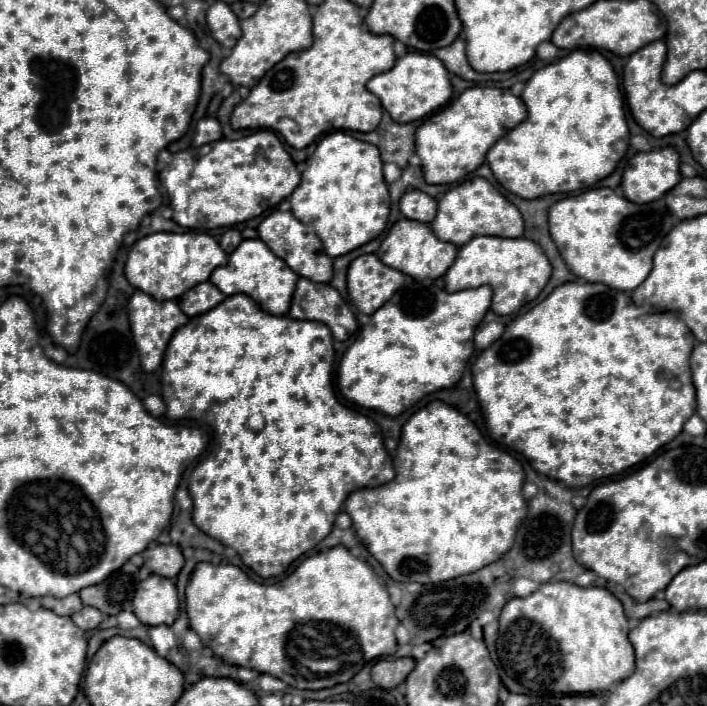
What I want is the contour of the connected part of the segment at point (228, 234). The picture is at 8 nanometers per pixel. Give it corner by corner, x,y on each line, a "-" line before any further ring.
227,229
221,235
221,247
225,249
225,253
233,253
233,249
237,249
237,245
243,241
241,233
237,229

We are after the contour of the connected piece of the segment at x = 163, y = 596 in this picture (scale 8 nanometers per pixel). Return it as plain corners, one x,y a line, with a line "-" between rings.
147,577
133,597
133,613
145,625
173,625
179,617
177,587
167,577

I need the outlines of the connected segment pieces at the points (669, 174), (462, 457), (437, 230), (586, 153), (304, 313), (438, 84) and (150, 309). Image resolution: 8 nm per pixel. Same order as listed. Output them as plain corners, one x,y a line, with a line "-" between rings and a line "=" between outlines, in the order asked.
663,147
633,155
623,173
621,189
629,201
649,203
673,189
677,181
681,181
679,153
675,147
=
431,401
427,403
423,409
415,411
409,421
403,425
403,433
401,433
401,441
397,445
397,451
395,451
395,459
393,459
393,465
395,465
395,479
385,483
385,485
379,485
379,487
369,487
369,489
359,489
359,491
353,491
347,501
345,501
345,511
349,513
349,517
353,519
353,529
357,531
357,535
361,537
361,541
365,543
365,547
369,549
369,553
383,565
383,569
395,579
395,581
401,581
401,583
407,583
407,581
417,581
417,583
439,583
439,581
449,581
449,579
455,579
459,575
467,575
467,573
473,573
473,571
479,571
483,567
487,567
489,563
497,561
501,555
505,555
511,547
513,547
513,541
515,541
515,535
517,535
517,529
521,525
521,521
525,519
527,515
527,501
523,499
521,495
521,489
523,489
523,479
525,479
525,473
523,473
523,467
521,463
511,457
507,451
501,451
497,447
493,447
483,435
481,431
477,429
477,425
473,421
469,421
463,413
459,413
455,407
451,405
445,405
441,401
=
473,177
453,187
439,199
437,217
431,223
433,233
441,241
449,241
453,245
465,245
469,239
477,235
497,235
497,237
521,237
523,235
523,217
519,209
507,201
487,179
=
575,49
551,65
541,67
527,81
521,99
527,105
527,119
497,141
489,153
487,163
497,181
511,193
523,199
535,199
547,193
571,193
593,187
597,181
609,177
629,147
629,127
623,111
623,95
619,79
607,57
597,49
=
305,277
297,283
289,317
321,321
329,325
333,337
339,341
345,341
359,329
353,309
345,303
337,289
329,283
313,283
=
411,51
411,53
405,53
403,57
399,57
395,67
385,73
375,75
367,83
367,89
381,99
383,109
397,123
421,121
427,115
448,105
453,98
453,89
445,65
441,65
441,61
437,61
437,57
419,53
419,51
=
141,291
133,293
133,297
129,299
129,323
131,323
131,331
133,331
137,351
141,355
141,367
147,373
157,371
161,367
163,353
167,349
169,339
187,321
189,321
189,317
179,309
177,301
157,301
157,299
149,297
147,293
141,293

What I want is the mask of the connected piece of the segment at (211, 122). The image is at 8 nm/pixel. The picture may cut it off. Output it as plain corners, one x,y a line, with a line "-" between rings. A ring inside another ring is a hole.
203,117
197,127
195,127
195,137
193,137
193,145
205,145
209,141
217,141
221,139
221,125
215,117

